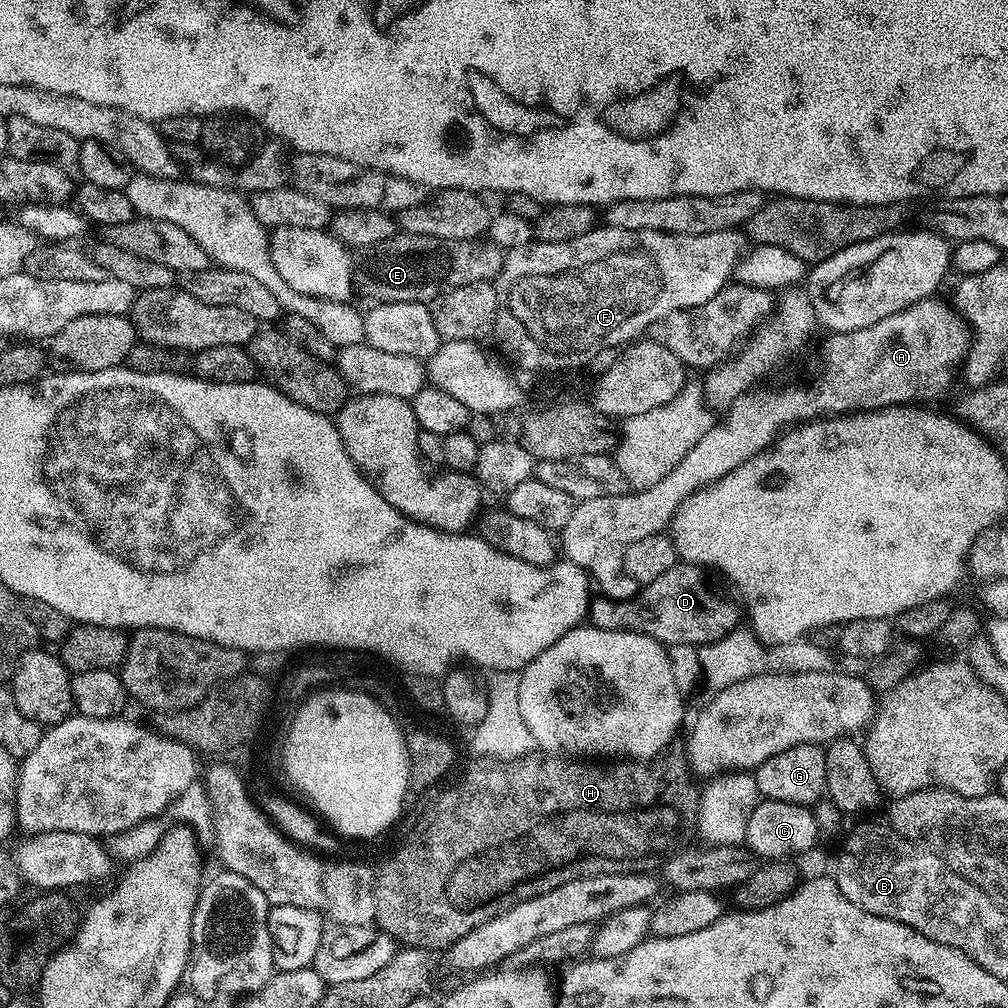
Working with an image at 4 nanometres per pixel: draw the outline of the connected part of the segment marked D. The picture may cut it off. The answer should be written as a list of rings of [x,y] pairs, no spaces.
[[[677,562],[660,577],[643,585],[637,595],[629,600],[616,601],[601,594],[597,595],[590,604],[591,627],[642,634],[665,646],[678,643],[703,646],[726,639],[730,633],[741,627],[741,605],[719,596],[704,581],[703,575],[705,573],[697,565]]]

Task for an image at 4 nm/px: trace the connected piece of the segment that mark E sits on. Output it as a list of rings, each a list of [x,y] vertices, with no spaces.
[[[400,232],[359,253],[352,269],[355,291],[369,296],[369,301],[382,304],[394,302],[430,302],[447,288],[466,286],[466,282],[495,281],[502,270],[505,249],[491,240],[447,240]]]

